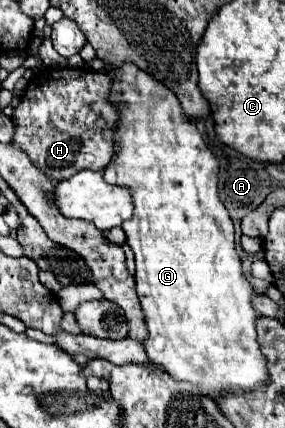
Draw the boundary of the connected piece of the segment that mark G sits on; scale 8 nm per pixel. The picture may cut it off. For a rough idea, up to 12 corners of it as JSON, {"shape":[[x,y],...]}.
{"shape":[[105,72],[145,350],[207,396],[269,376],[219,160]]}

